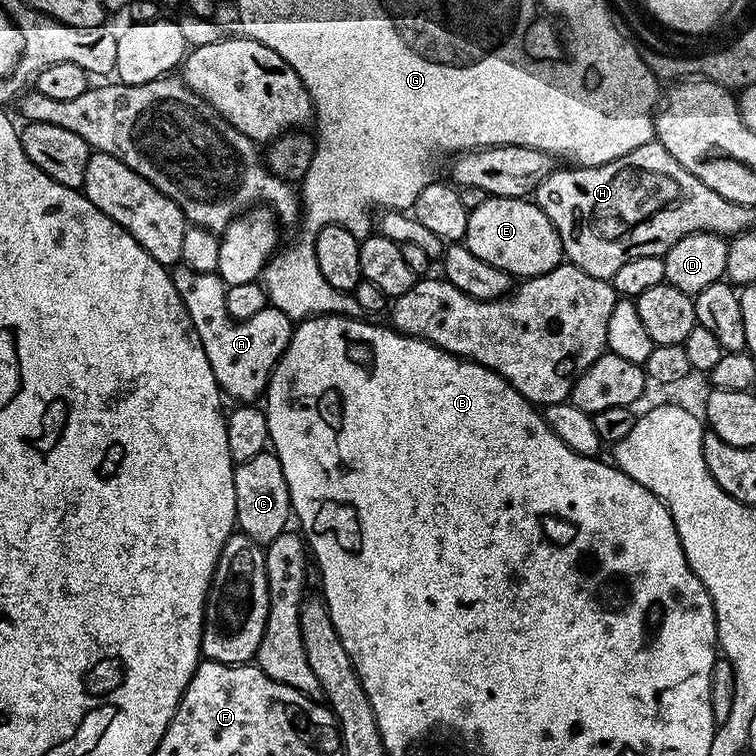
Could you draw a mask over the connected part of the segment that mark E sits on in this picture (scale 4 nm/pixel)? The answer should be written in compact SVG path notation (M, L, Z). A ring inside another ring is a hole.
M489 196L482 206L469 211L463 243L474 258L482 258L482 262L490 262L514 278L546 274L560 265L564 254L550 218L528 198Z

